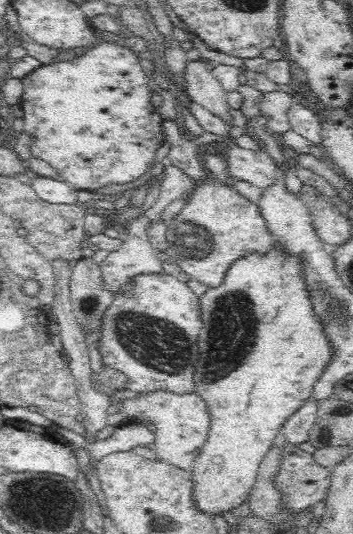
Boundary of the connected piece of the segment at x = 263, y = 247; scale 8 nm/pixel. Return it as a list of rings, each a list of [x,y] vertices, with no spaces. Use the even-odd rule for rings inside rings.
[[[210,176],[196,184],[188,193],[188,200],[183,209],[175,218],[174,223],[170,225],[175,233],[175,241],[171,244],[170,252],[175,258],[174,261],[189,278],[199,281],[201,286],[208,288],[221,286],[229,265],[238,258],[255,253],[266,254],[275,247],[273,238],[265,226],[256,203],[242,196],[231,185]]]

